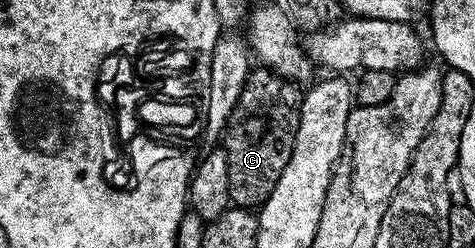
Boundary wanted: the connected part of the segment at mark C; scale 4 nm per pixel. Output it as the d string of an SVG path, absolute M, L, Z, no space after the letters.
M268 68L258 69L250 69L223 135L229 201L237 208L260 208L267 196L275 192L275 184L279 184L287 160L291 160L301 115L302 95L298 87Z

